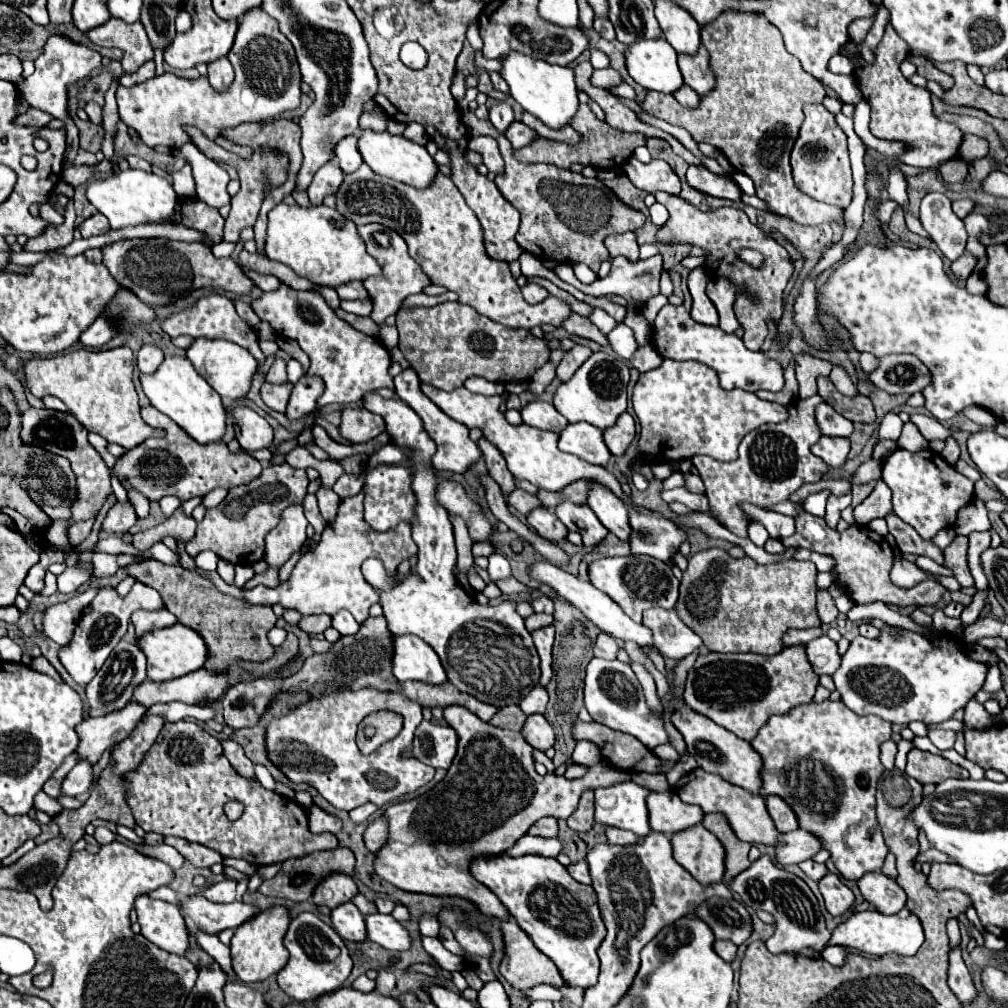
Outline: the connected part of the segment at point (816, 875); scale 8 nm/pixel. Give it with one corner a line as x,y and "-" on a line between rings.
812,859
800,863
800,869
802,869
810,879
814,879
814,881
820,881
820,879
828,873
828,869
826,869
824,863
816,863
816,861
812,861

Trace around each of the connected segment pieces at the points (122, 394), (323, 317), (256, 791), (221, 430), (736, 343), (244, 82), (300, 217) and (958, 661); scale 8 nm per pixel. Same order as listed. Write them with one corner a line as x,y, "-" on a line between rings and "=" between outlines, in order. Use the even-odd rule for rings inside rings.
128,347
110,351
78,349
56,357
30,359
24,371
28,387
36,397
48,393
56,395
88,431
102,435
108,443
130,449
146,437
164,437
164,429
152,429
140,417
138,393
134,387
134,353
=
282,285
276,291
264,293
252,303
256,315
268,321
282,337
296,339
302,351
310,357
308,375
320,375
326,383
324,395
318,399
318,409
328,403
354,403
374,389
390,388
394,391
393,377
388,369
392,363
384,345
370,335
356,331
350,323
336,317
328,303
314,291
294,291
=
166,723
140,765
124,775
124,783
128,807
144,831
206,845
224,859
238,857
252,865
274,865
338,847
334,833
310,831
308,809
262,787
258,779
242,777
228,763
220,741
196,723
-
232,799
244,805
238,821
228,821
224,813
224,805
=
168,355
156,373
140,375
140,381
150,403
158,411
168,415
176,425
180,425
192,439
196,439
198,443
212,443
224,439
228,413
222,397
208,385
208,381
204,381
204,377
196,373
196,369
186,357
=
664,305
656,317
656,327
652,333
652,345
656,351
674,361
700,361
708,367
712,367
718,377
720,385
724,389
734,389
740,387
744,391
758,391
758,389
768,389
768,391
782,391
784,387
784,369
778,361
770,359
762,351
750,351
740,337
724,333
720,327
706,327
702,323
696,323
690,313
680,305
=
262,7
250,9
240,17
228,59
232,61
236,79
224,93
214,91
210,85
196,85
196,79
180,79
174,73
156,75
134,87
120,85
116,91
120,119
136,129
148,147
162,145
178,151
182,145
190,143
190,137
184,131
186,125
200,129
210,141
214,141
224,129
232,129
242,121
266,121
300,105
302,77
296,53
288,37
280,33
276,19
268,17
=
280,203
268,213
268,235
266,235
266,255
274,261
280,261
288,265
296,275
326,287
340,287
350,281
364,281
368,277
378,277
382,273
380,263
364,249
364,243
360,241
360,233
354,225
354,221
348,221
344,215
336,213
336,209
330,209
326,205
320,207
300,207
300,205
286,205
=
884,627
876,639
858,635
832,677
844,705
856,715
876,715
890,723
908,725
912,721
942,723
950,719
980,691
986,675
988,665
970,659
958,635
928,637
898,627
898,637
894,637
892,627

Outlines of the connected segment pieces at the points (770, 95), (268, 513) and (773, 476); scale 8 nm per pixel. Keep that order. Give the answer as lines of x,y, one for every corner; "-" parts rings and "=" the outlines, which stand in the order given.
732,11
722,13
716,21
702,27
702,45
710,51
712,69
716,73
714,91
702,97
702,103
696,109
682,107
672,95
648,91
642,103
644,111
668,121
670,125
684,127
694,141
706,141
718,147
728,157
728,161
736,171
746,173
754,181
756,195
768,201
774,213
790,217
800,225
822,225
838,221
844,215
844,209
814,201
808,195
800,193
800,189
796,189
792,181
792,171
790,171
790,151
804,121
802,109
808,103
822,103
822,99
826,97
824,85
804,71
798,57
792,57
786,51
780,31
766,17
756,13
732,13
=
288,463
266,467
252,483
232,487
220,507
206,511
202,523
198,523
196,537
186,545
186,553
194,557
210,549
234,565
254,565
264,557
264,537
278,525
280,513
288,505
300,505
304,501
308,483
304,469
294,469
=
820,395
792,401
788,405
790,417
782,423
766,423
750,431
738,447
738,459
732,463
720,463
706,455
692,457
692,463
706,485
710,515
718,519
720,525
724,525
738,537
748,537
750,519
742,511
742,503
770,509
778,503
788,501
790,495
802,485
816,483
830,473
830,467
810,451
810,447
822,437
820,427
816,425
816,405
820,403
824,403

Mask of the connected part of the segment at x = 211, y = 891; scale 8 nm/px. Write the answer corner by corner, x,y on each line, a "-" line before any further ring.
224,879
220,883
210,885
204,891
204,897
210,899
210,901
214,901
214,903
232,903
236,899
236,885
238,885
238,881

